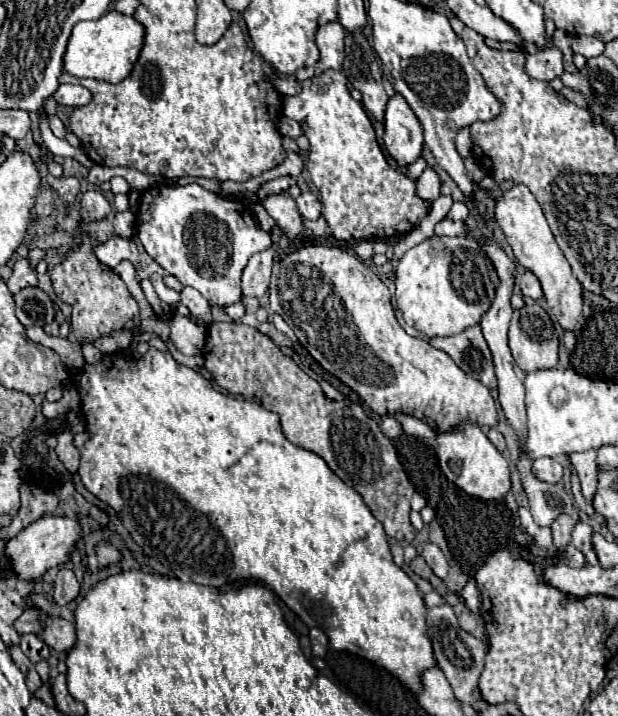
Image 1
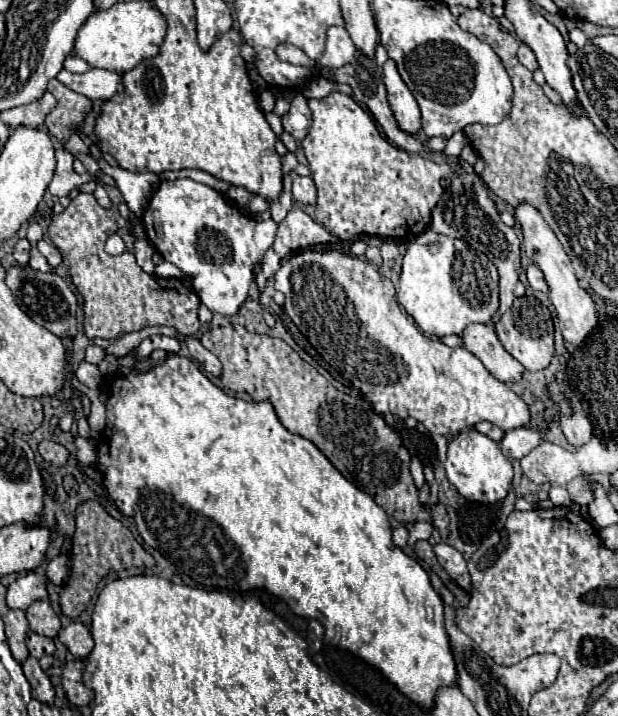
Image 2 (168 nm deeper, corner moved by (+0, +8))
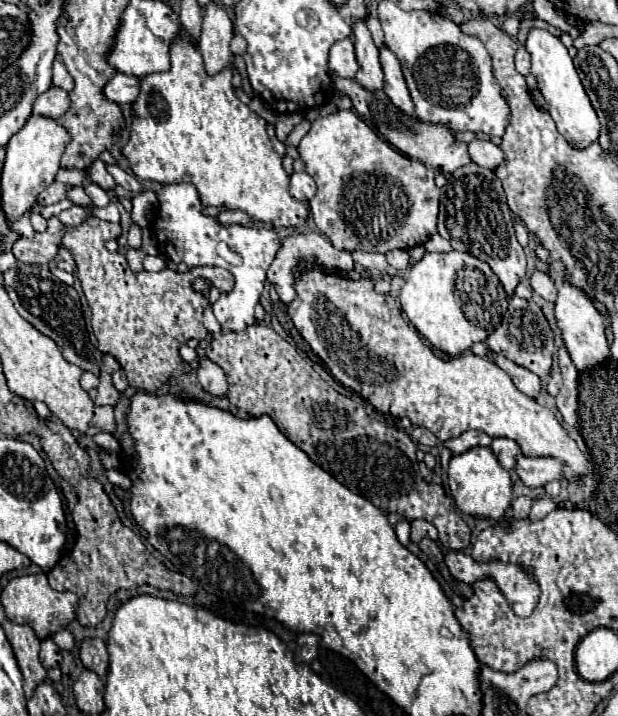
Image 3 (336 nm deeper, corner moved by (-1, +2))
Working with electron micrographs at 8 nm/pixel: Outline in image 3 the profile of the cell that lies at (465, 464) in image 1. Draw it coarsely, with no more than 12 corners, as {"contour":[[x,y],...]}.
{"contour":[[489,447],[453,455],[449,489],[461,513],[499,521],[513,501]]}

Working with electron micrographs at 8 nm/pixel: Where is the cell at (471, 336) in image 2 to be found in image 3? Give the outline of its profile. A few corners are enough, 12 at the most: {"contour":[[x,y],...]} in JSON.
{"contour":[[491,353],[491,359],[529,397],[539,397],[541,379],[513,361]]}

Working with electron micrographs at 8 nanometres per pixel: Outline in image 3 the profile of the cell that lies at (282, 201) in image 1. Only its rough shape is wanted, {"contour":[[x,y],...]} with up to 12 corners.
{"contour":[[319,233],[291,235],[267,271],[279,299],[289,305],[297,291],[293,269],[315,263],[351,271],[351,253]]}

